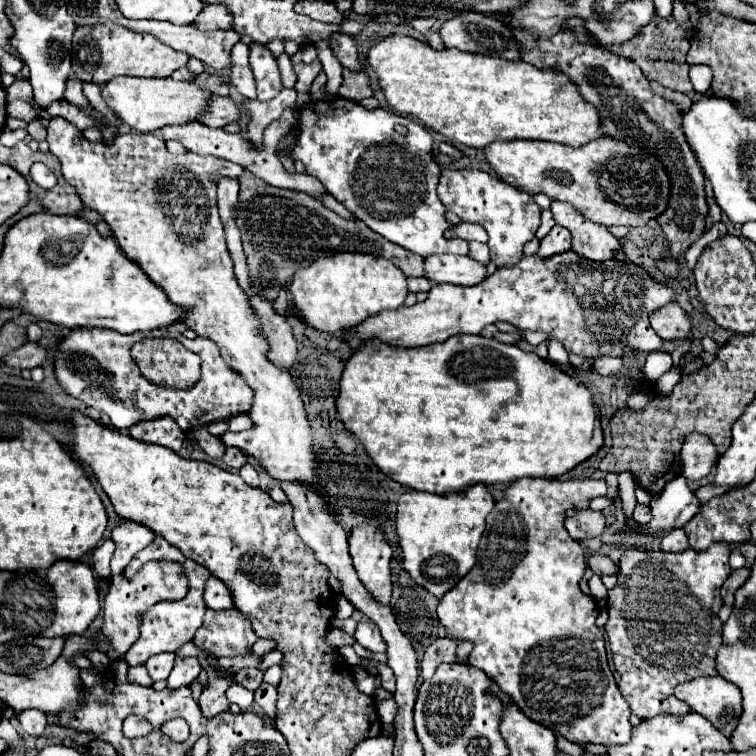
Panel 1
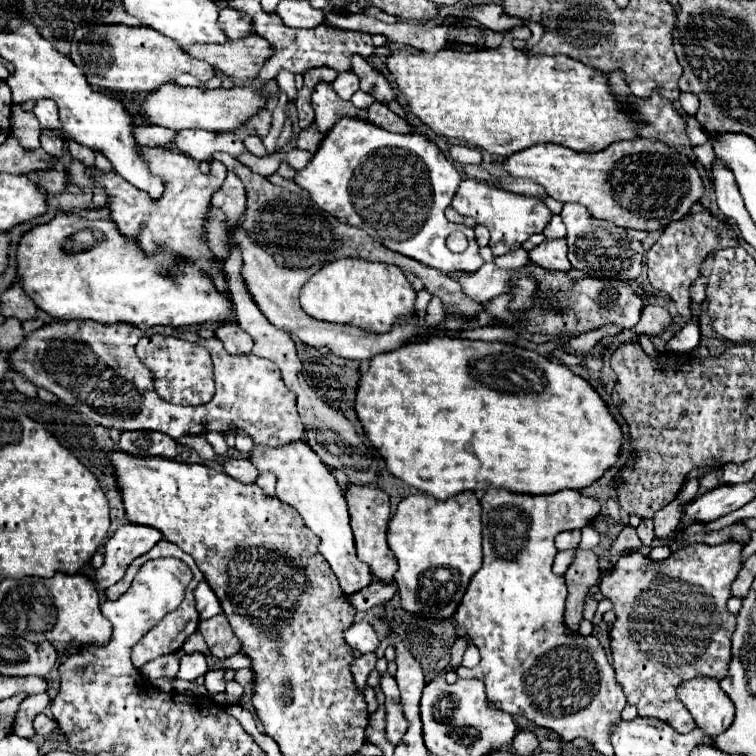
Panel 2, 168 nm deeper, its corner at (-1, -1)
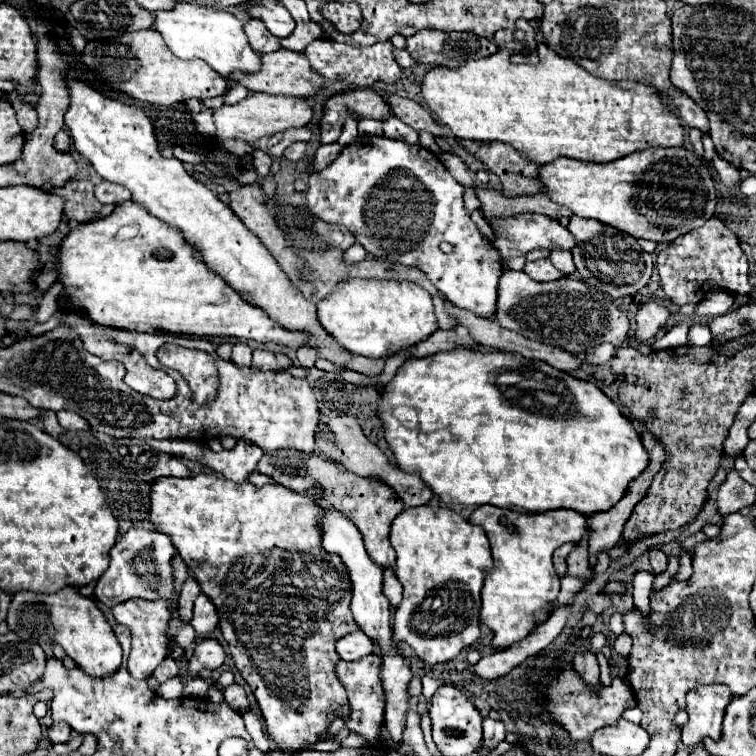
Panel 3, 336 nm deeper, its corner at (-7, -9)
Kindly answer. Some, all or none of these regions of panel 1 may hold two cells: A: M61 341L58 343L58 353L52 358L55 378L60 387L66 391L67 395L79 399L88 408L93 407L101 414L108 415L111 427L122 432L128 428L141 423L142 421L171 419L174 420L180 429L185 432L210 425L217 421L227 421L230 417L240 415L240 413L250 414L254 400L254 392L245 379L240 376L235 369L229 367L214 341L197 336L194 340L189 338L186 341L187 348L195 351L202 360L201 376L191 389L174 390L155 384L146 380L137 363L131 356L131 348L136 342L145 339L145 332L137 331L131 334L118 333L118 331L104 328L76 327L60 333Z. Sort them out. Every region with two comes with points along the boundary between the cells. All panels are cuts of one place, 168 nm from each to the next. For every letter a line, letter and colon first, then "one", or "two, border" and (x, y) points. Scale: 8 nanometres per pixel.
A: one

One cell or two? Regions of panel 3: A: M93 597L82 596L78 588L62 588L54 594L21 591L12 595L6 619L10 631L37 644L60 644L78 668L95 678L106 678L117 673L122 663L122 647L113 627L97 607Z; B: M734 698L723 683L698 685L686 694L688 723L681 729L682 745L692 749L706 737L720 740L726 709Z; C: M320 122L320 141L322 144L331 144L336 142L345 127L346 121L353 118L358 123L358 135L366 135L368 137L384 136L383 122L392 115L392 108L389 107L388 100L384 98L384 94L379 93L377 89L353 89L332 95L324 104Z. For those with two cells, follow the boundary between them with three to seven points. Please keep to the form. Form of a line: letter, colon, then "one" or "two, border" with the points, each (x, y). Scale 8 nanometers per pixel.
A: one
B: one
C: two, border (382, 122), (376, 119), (364, 118), (358, 123)

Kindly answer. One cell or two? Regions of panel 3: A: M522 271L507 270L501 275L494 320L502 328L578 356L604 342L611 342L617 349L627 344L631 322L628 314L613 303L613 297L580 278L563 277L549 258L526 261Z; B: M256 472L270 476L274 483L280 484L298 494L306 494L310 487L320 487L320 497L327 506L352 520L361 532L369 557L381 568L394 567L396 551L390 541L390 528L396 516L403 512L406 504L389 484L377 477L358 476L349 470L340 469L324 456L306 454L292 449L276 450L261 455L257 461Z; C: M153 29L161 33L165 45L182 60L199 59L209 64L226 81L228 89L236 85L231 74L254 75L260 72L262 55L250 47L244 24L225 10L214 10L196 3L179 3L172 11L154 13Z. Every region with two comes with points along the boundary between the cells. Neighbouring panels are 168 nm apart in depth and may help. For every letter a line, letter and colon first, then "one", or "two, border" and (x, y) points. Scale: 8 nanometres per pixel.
A: two, border (524, 271), (526, 275), (537, 281), (549, 281), (563, 277)
B: one
C: one

